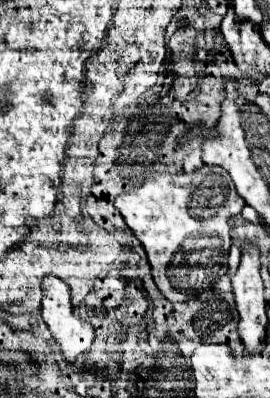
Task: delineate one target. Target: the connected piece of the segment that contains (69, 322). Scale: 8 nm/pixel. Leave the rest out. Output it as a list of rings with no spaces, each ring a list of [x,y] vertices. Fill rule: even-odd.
[[[55,276],[43,278],[41,316],[53,340],[59,344],[65,362],[73,364],[79,354],[89,350],[95,330],[75,314],[69,300],[69,286]]]

